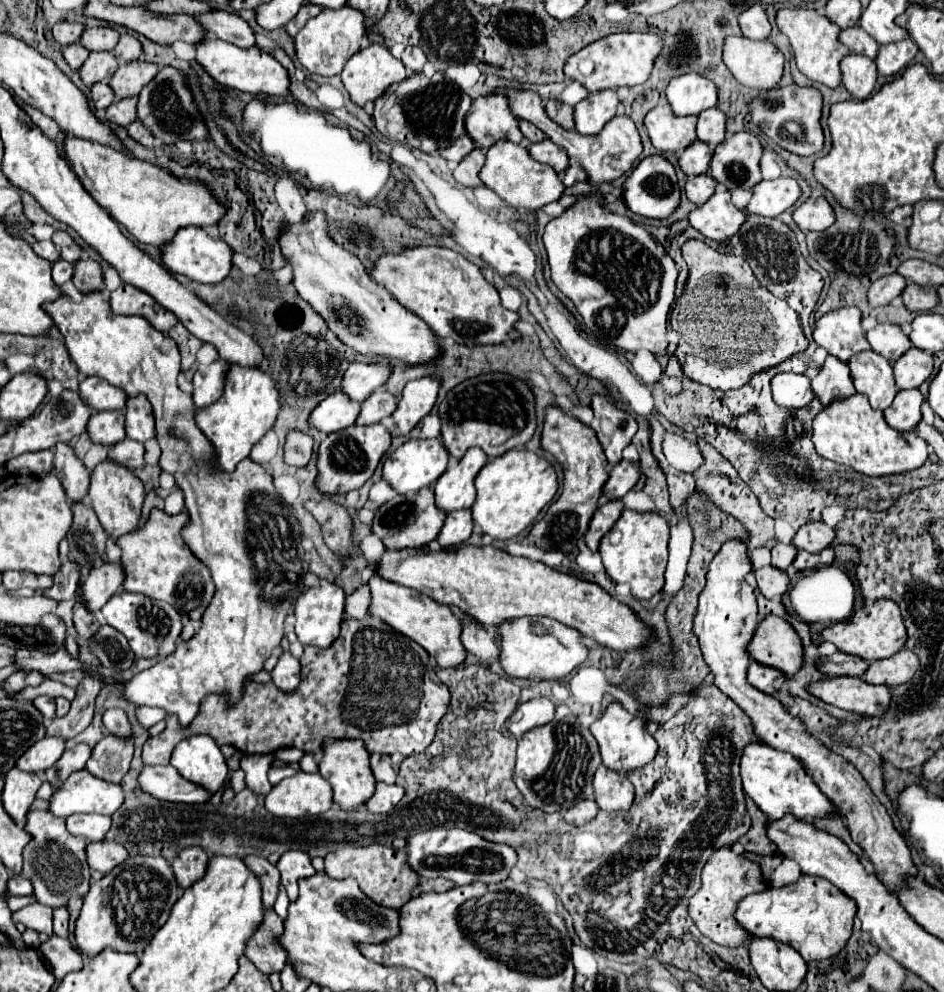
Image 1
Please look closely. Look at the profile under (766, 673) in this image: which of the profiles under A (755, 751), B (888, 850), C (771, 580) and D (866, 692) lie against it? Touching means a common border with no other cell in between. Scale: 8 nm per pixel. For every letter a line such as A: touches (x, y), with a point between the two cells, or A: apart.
A: apart
B: touches (754, 685)
C: apart
D: apart

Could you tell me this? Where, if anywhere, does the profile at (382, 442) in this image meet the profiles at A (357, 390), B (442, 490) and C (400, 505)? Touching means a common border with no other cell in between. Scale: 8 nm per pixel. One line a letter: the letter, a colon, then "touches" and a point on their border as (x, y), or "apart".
A: apart
B: apart
C: apart

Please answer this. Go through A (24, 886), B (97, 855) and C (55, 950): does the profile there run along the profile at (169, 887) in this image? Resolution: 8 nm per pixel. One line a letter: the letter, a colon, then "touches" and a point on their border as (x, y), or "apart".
A: apart
B: touches (115, 866)
C: touches (81, 954)

